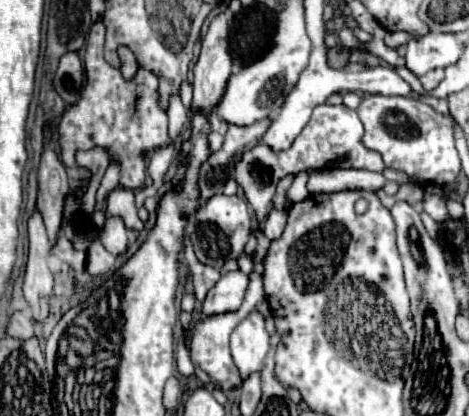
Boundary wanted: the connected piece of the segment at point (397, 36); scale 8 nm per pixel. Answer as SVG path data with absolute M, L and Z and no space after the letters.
M387 32L385 34L385 44L389 48L403 48L415 34L409 34L409 32Z

